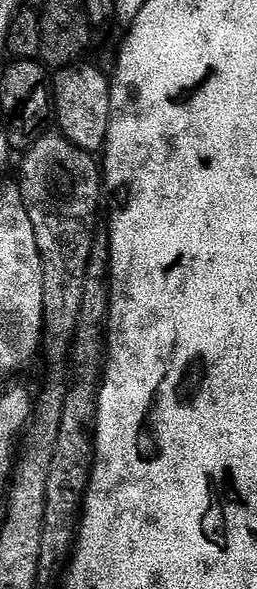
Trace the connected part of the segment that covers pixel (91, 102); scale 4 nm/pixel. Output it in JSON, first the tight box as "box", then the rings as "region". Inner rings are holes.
{"box":[52,66,110,154],"region":[[[67,66],[52,80],[52,116],[58,119],[57,131],[77,148],[98,154],[105,149],[110,125],[110,80],[98,68]]]}

